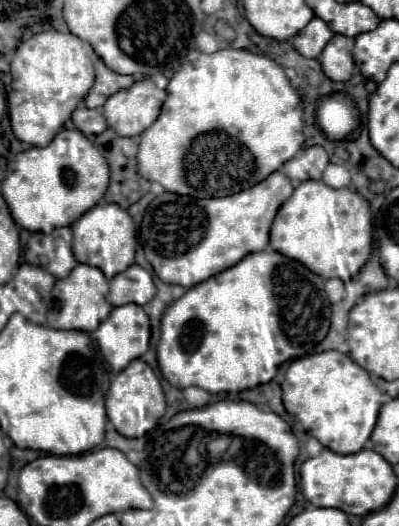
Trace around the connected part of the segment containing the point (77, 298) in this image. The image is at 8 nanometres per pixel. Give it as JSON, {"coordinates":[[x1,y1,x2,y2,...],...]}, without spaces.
{"coordinates":[[78,264,64,280,56,280,52,290,52,302,56,310,50,310,48,326,64,328,64,330,84,330,92,332,102,320,108,318,112,306,104,300,108,294,108,280,106,276,88,264]]}

